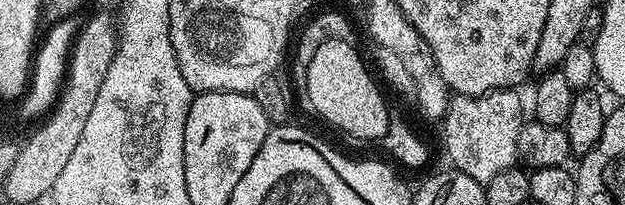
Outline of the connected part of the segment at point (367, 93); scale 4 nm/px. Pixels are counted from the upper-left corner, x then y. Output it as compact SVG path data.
M334 39L325 41L325 45L317 48L307 70L307 99L311 102L312 109L329 126L336 127L355 139L379 141L389 129L393 115L392 112L387 112L387 103L375 84L376 76L372 68L363 64L363 59L353 44L351 39Z

